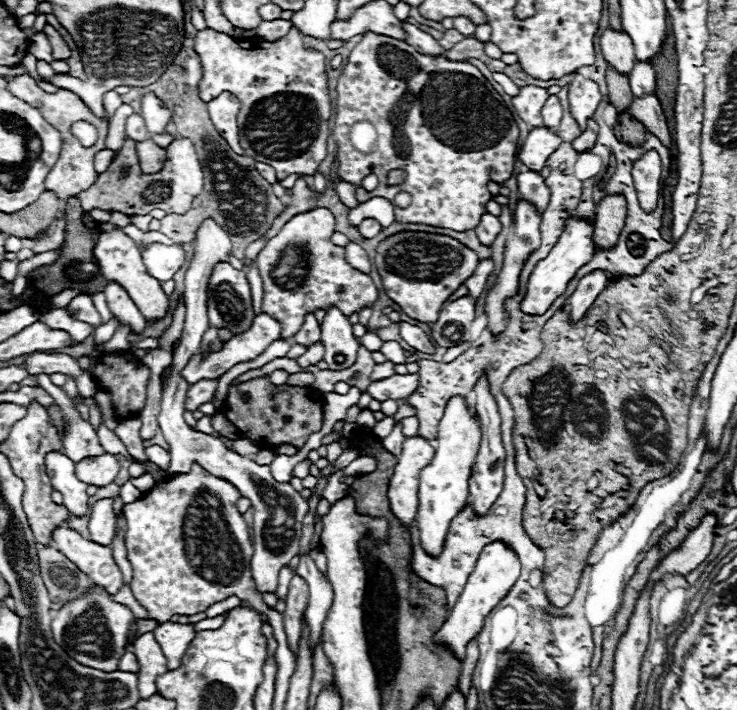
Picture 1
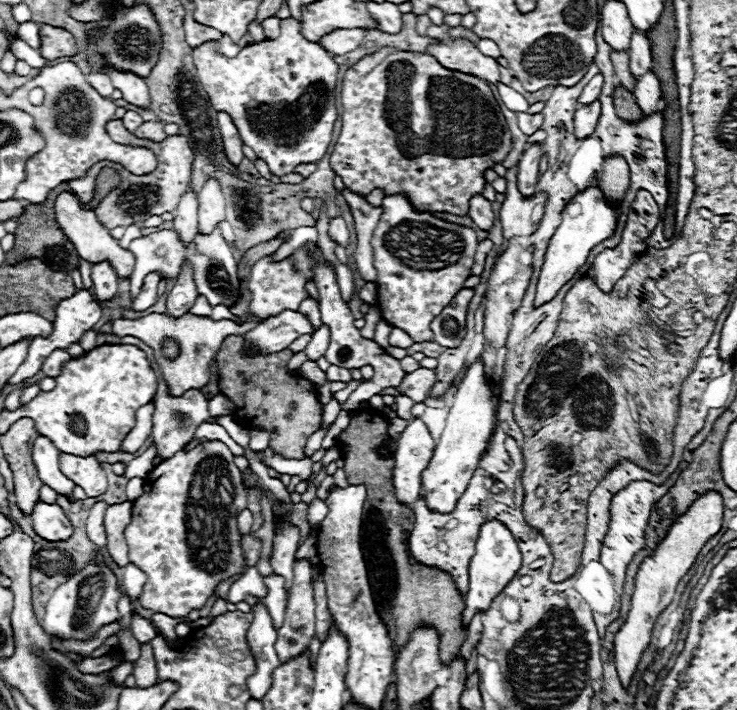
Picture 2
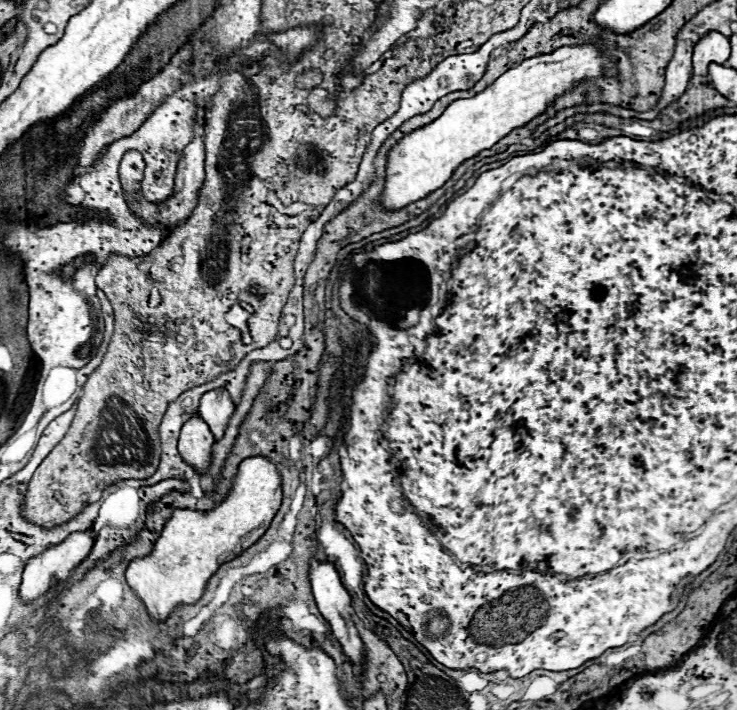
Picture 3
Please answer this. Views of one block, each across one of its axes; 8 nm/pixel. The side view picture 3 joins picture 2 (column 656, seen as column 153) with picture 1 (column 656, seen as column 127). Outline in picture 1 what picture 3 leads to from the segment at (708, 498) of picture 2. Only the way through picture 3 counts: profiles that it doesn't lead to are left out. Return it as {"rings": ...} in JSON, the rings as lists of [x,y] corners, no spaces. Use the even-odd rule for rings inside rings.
{"rings":[[[708,514],[702,518],[700,526],[690,530],[686,540],[678,550],[668,554],[662,564],[652,572],[652,580],[662,578],[666,572],[678,572],[678,574],[688,574],[692,568],[696,568],[700,562],[706,560],[712,548],[712,538],[714,538],[714,528],[716,528],[716,516]]]}

